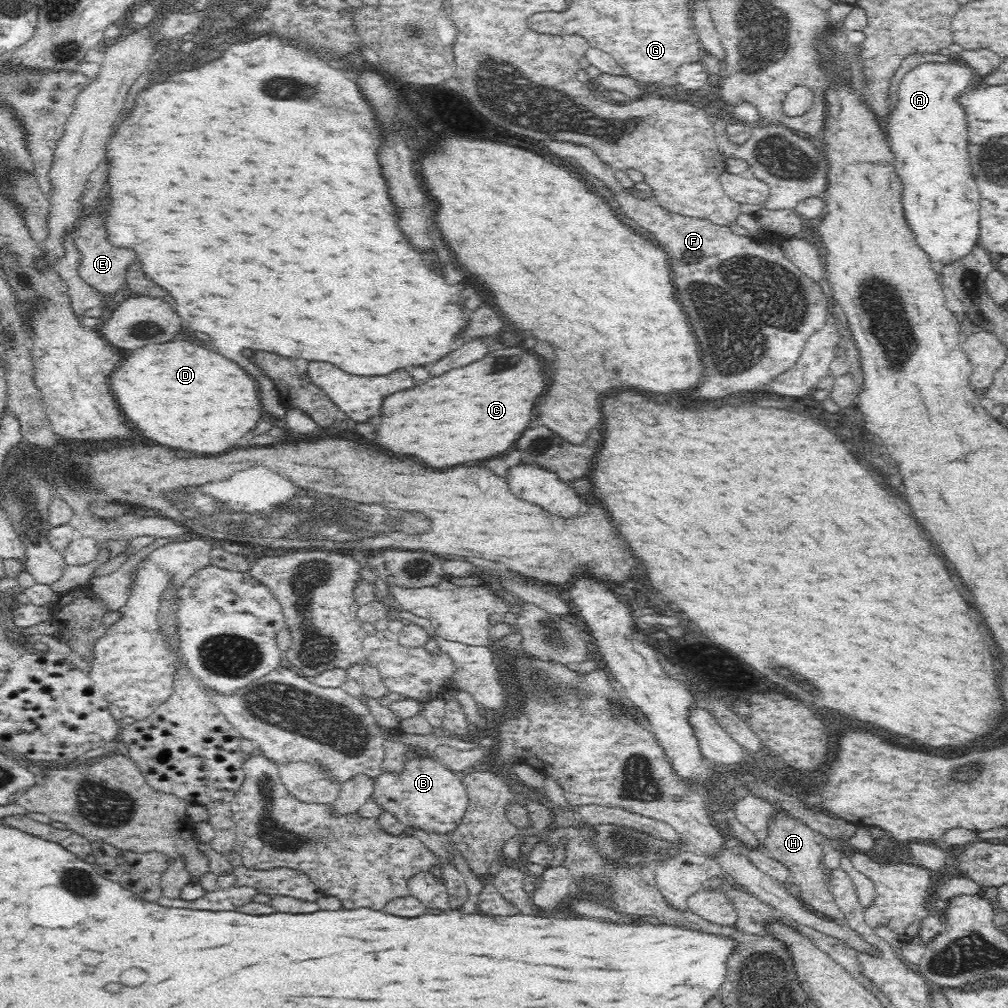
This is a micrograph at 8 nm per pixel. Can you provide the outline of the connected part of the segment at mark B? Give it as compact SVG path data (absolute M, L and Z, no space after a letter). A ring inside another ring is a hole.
M431 757L408 759L400 774L384 773L374 779L374 801L392 813L400 822L446 837L458 829L463 819L469 796L459 774Z

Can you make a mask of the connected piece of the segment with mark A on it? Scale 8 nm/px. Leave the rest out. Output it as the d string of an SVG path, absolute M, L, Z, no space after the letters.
M960 58L948 62L920 62L910 68L898 88L896 106L886 118L884 132L894 154L894 168L902 180L902 204L918 244L934 262L964 257L978 244L978 190L970 176L966 114L959 97L974 80L973 68Z

